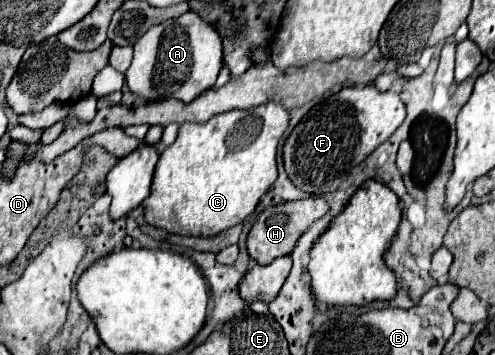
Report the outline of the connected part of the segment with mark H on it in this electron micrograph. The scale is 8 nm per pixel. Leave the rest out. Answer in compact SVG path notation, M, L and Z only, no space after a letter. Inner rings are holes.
M312 196L306 200L294 200L294 202L282 202L276 206L266 208L256 224L252 226L250 234L248 234L248 254L250 258L254 258L258 264L270 264L274 258L278 256L286 256L294 250L298 238L324 214L328 214L328 202L320 196Z

